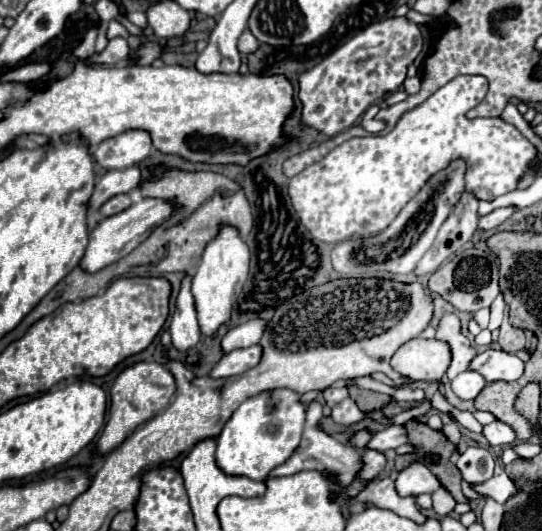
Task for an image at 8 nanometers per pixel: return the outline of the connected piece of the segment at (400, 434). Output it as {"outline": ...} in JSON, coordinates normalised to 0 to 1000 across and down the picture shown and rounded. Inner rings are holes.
{"outline":[[[721,800],[707,812],[696,812],[685,827],[685,846],[699,846],[699,849],[714,849],[714,846],[732,846],[736,838],[755,834],[751,823],[751,808],[744,800]]]}

